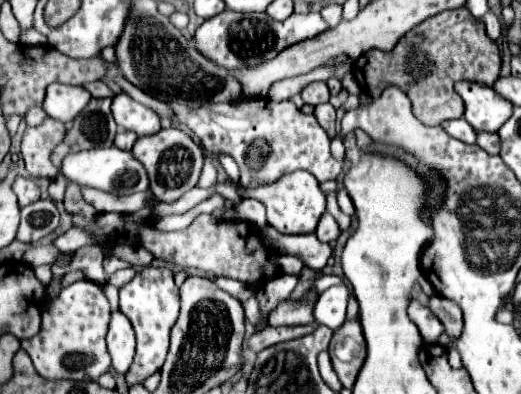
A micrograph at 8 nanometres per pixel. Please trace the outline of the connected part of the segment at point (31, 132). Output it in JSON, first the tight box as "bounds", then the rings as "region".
{"bounds":[22,118,66,180],"region":[[[48,118],[44,126],[26,128],[22,138],[22,158],[32,178],[54,180],[58,176],[60,170],[52,164],[52,152],[66,138],[66,132],[66,126],[52,118]]]}

